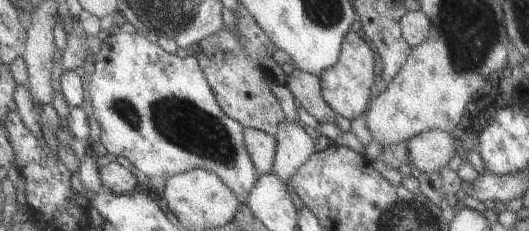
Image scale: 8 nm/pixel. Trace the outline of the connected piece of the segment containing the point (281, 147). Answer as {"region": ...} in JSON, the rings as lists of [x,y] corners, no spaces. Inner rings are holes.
{"region":[[[287,121],[278,123],[275,139],[275,159],[273,172],[283,183],[298,170],[298,167],[315,151],[314,139],[299,122]]]}

